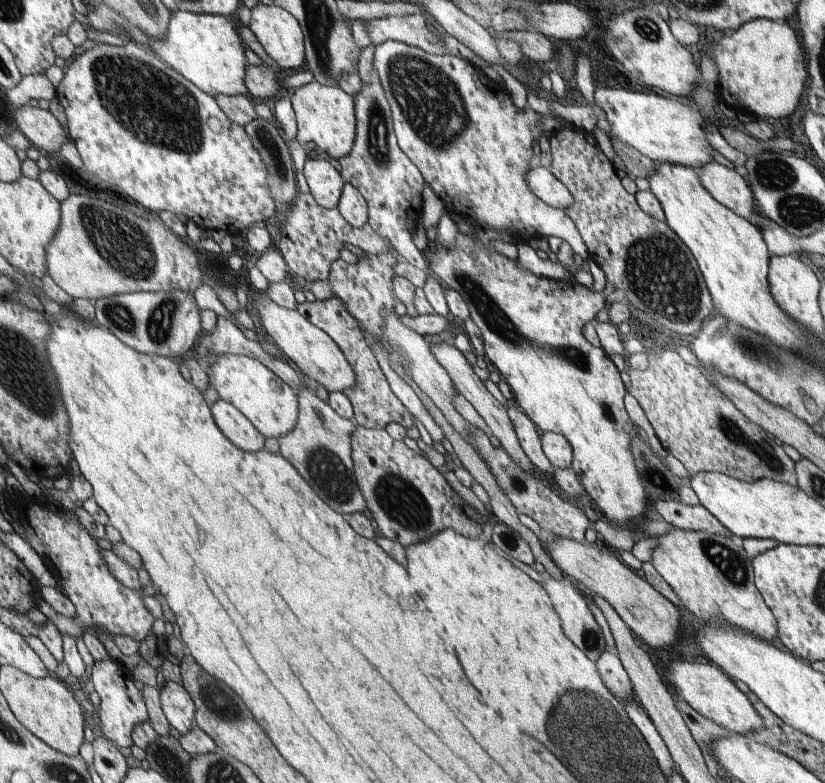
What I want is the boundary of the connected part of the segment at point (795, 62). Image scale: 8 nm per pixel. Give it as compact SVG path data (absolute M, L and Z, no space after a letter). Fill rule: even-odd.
M754 19L749 23L744 23L737 31L734 31L733 34L730 34L730 36L726 35L722 38L722 41L714 48L713 59L715 60L716 66L719 70L718 85L720 86L721 92L729 99L730 106L748 112L748 114L752 115L755 119L786 118L786 116L790 116L792 110L794 110L794 108L798 106L798 102L800 102L800 96L802 96L802 92L804 92L804 82L806 82L809 77L805 52L801 41L798 40L796 32L790 28L788 22L782 22L782 20L775 22L770 19Z

